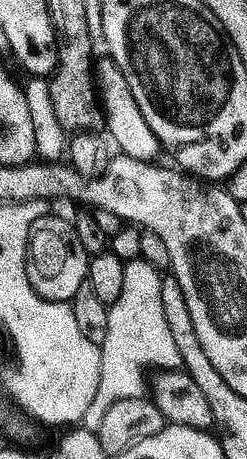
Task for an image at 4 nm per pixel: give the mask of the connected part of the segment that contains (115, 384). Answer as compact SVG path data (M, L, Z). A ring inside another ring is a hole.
M135 258L125 263L124 273L122 298L111 305L109 334L100 353L102 378L98 394L94 394L94 402L90 402L90 410L86 410L82 421L83 427L89 430L99 427L110 406L123 400L137 399L139 392L136 391L144 384L147 368L176 370L181 367L178 346L170 334L170 326L166 326L166 314L162 310L162 272L150 262Z

